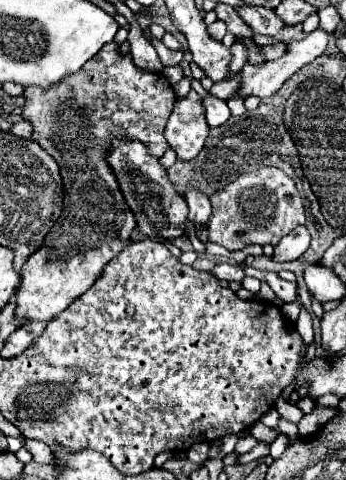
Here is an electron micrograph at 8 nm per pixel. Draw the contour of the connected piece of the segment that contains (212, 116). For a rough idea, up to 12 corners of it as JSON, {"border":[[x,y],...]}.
{"border":[[199,81],[191,87],[203,97],[209,127],[231,117],[225,99],[213,97]]}

